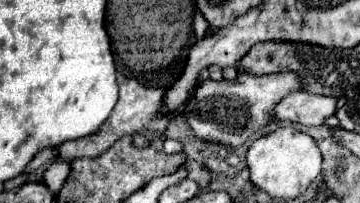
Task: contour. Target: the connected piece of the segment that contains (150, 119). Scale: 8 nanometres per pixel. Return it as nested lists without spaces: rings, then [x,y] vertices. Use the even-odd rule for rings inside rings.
[[[119,74],[117,82],[119,82],[119,102],[115,104],[109,120],[101,126],[101,132],[95,132],[93,136],[87,136],[85,140],[71,140],[69,144],[59,146],[59,152],[61,152],[63,158],[83,158],[83,156],[95,158],[95,156],[103,154],[115,140],[119,140],[123,136],[135,134],[139,130],[155,130],[155,132],[165,130],[167,118],[159,114],[159,108],[161,108],[161,100],[163,100],[163,92],[165,90],[163,88],[145,88],[137,80],[127,78],[123,74]]]

